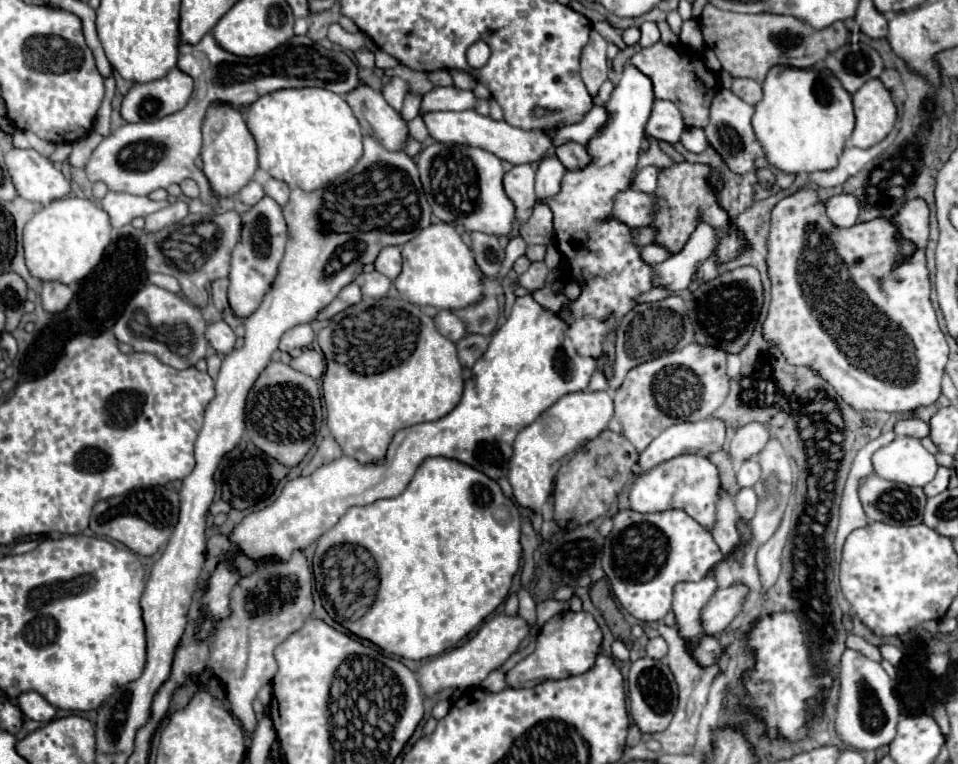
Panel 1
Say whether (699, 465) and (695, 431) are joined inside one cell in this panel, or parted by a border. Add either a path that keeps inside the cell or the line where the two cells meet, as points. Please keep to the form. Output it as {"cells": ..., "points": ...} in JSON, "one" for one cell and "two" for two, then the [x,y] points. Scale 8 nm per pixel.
{"cells":"two","points":[[642,473],[648,472],[648,470],[662,462],[666,462],[666,460],[671,460],[676,456],[684,454],[708,457]]}

